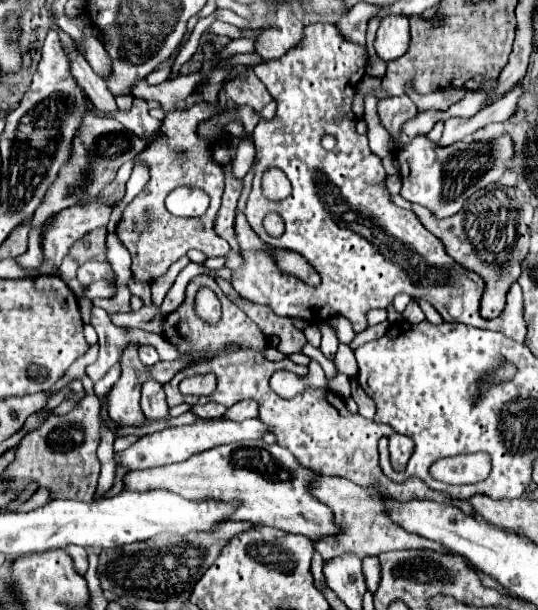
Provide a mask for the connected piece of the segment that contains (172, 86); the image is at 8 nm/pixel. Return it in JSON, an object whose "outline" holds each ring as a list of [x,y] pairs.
{"outline":[[[198,73],[178,75],[176,79],[164,81],[160,85],[148,85],[142,79],[138,85],[134,85],[132,95],[134,97],[144,97],[148,101],[158,101],[162,105],[164,113],[170,113],[172,109],[182,107],[182,103],[186,101],[186,97],[190,95],[194,85],[198,85],[198,81],[202,81]]]}

